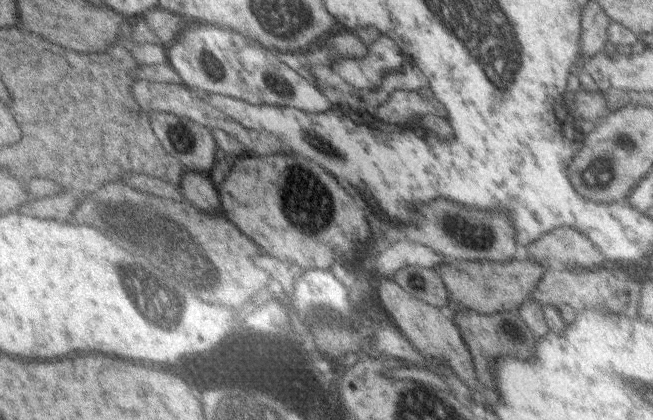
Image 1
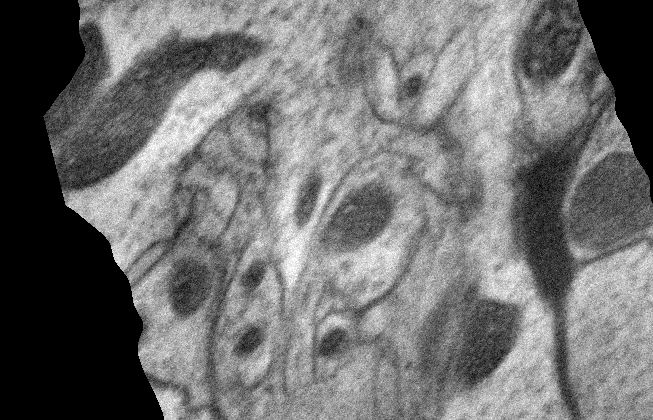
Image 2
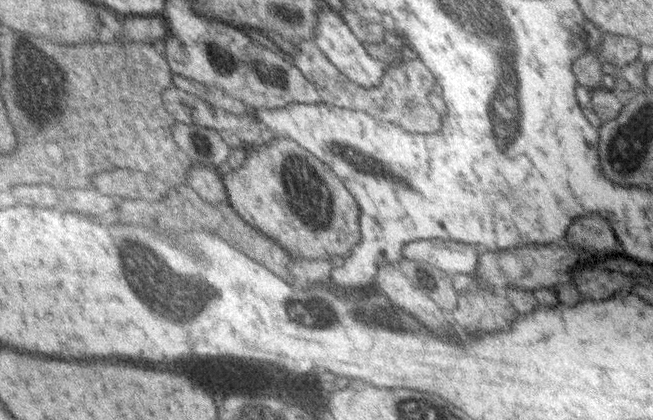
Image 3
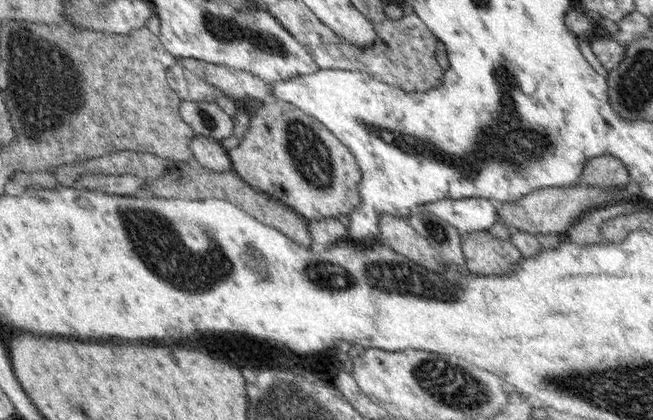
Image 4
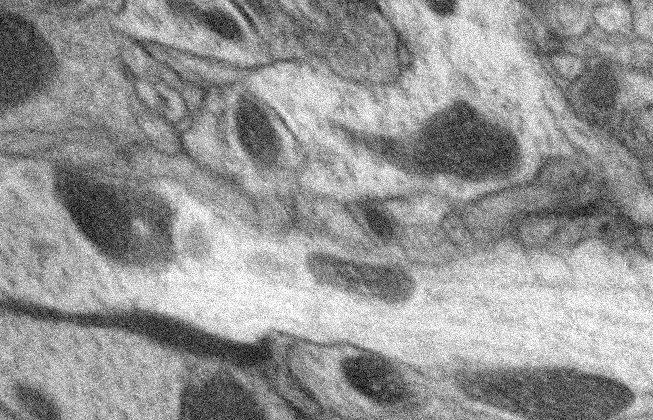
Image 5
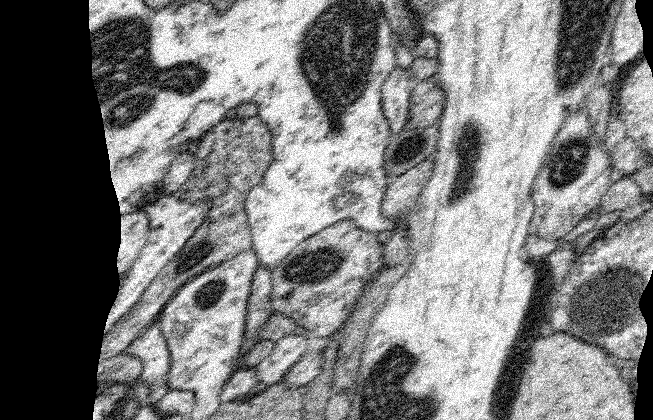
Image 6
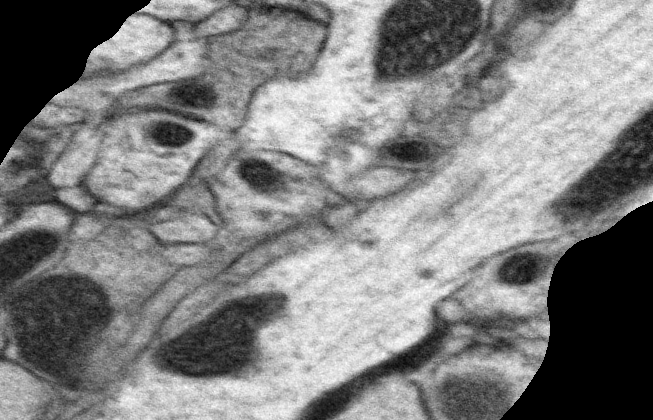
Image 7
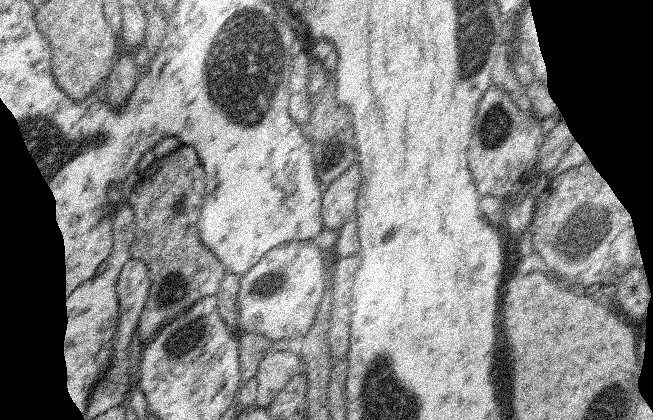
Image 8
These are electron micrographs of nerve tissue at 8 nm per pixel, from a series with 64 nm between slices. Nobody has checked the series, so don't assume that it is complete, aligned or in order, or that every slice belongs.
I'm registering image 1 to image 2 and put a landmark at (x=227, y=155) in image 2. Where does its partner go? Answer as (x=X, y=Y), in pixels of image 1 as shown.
(x=393, y=81)

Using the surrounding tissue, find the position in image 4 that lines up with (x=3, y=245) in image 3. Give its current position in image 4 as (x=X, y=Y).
(x=16, y=236)

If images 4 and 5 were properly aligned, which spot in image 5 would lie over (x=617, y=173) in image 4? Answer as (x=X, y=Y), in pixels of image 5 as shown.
(x=568, y=185)

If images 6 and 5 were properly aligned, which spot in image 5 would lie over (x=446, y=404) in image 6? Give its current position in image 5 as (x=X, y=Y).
(x=118, y=261)

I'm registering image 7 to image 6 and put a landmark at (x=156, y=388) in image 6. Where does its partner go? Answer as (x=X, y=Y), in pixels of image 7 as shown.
(x=71, y=173)

